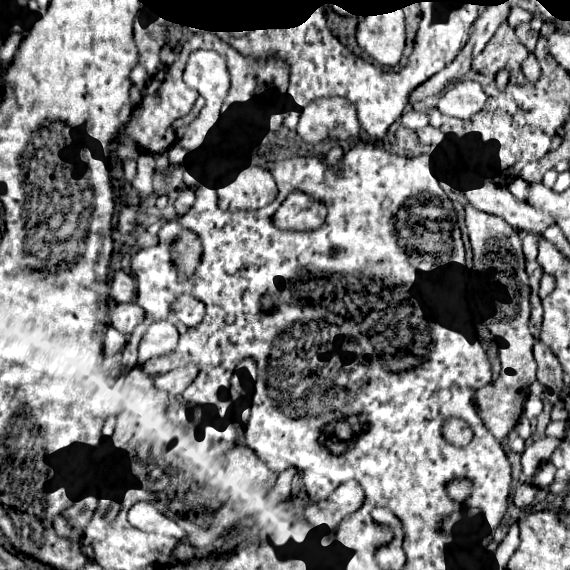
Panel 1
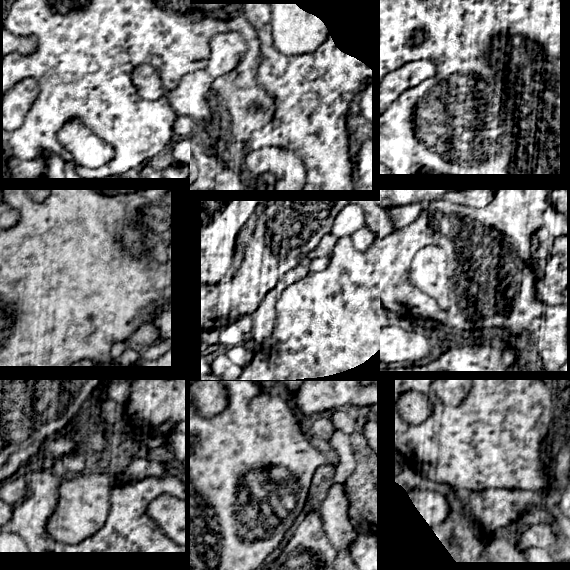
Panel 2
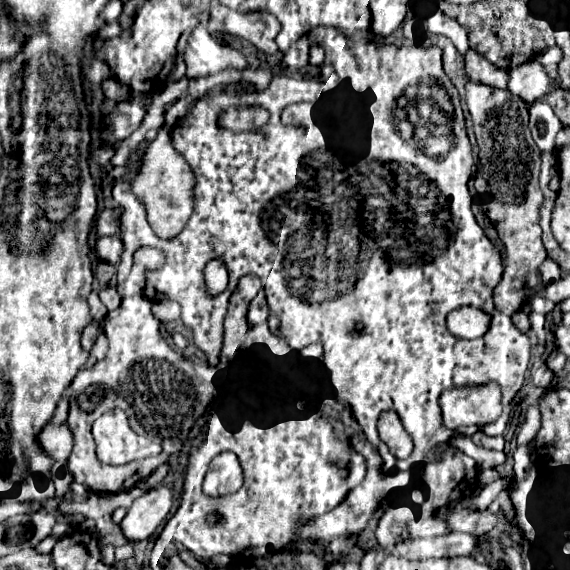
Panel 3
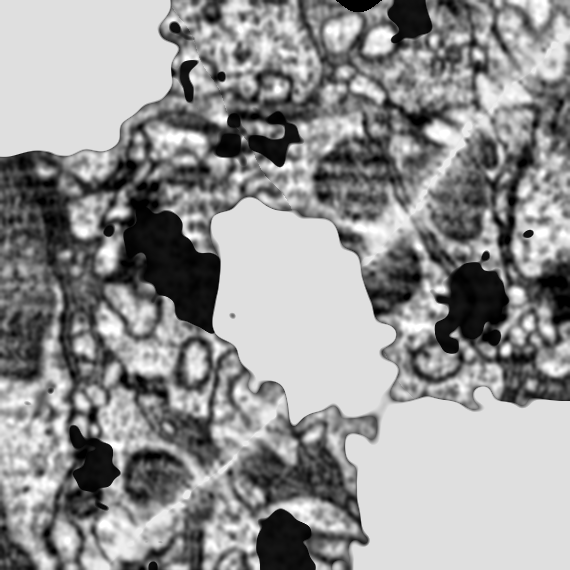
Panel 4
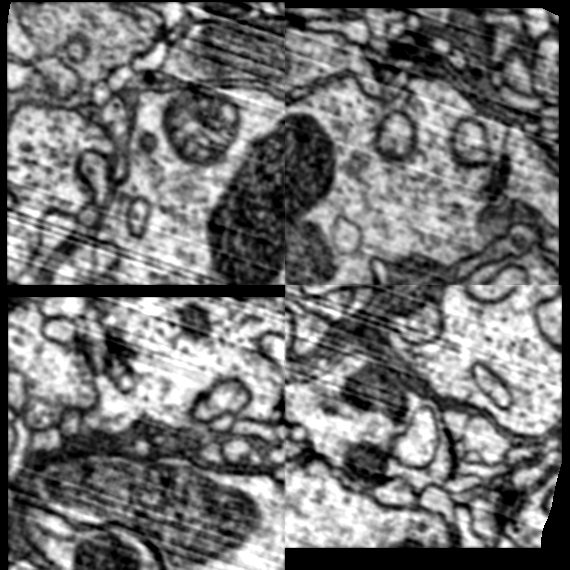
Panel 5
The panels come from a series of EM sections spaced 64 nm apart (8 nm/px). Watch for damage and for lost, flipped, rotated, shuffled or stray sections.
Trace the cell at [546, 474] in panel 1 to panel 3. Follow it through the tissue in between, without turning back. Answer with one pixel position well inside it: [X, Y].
[557, 361]

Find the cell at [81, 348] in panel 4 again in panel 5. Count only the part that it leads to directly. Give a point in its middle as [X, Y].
[237, 450]

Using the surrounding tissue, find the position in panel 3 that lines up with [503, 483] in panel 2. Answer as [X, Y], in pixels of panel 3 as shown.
[330, 501]

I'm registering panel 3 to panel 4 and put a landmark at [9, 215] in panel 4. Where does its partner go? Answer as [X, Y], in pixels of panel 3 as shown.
[45, 111]

